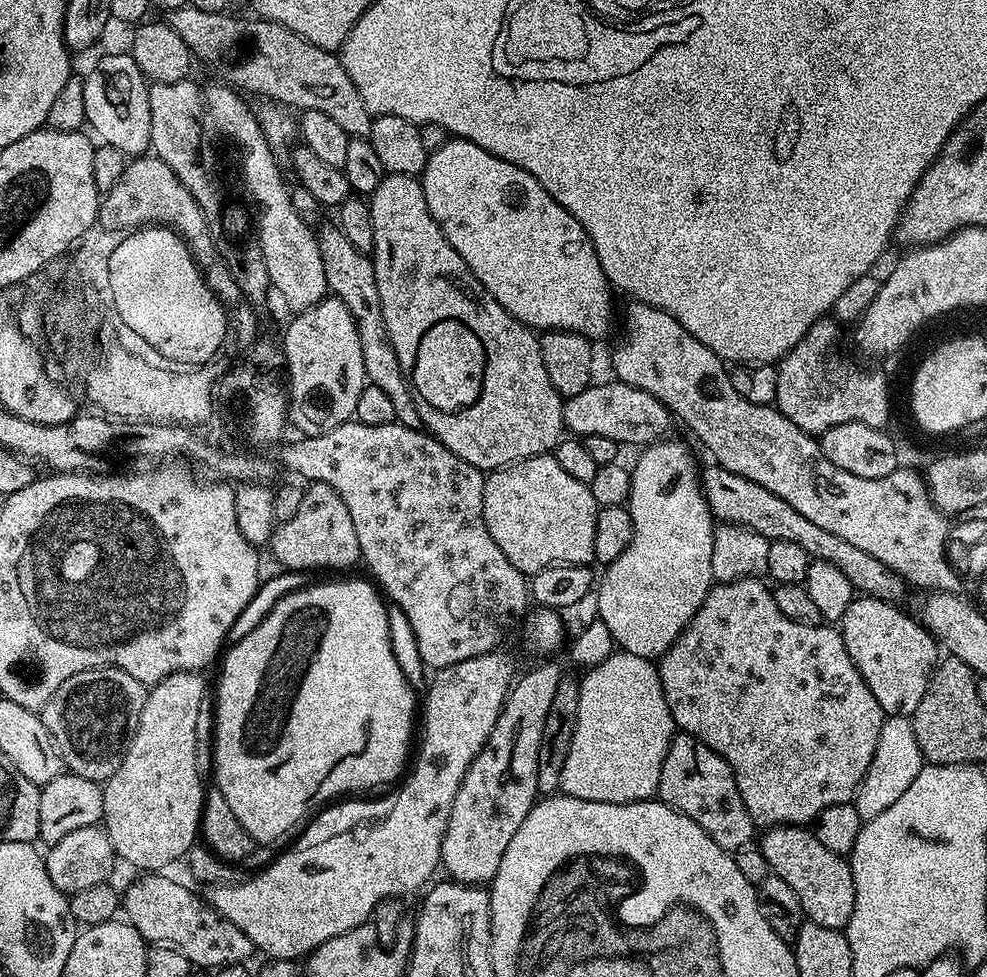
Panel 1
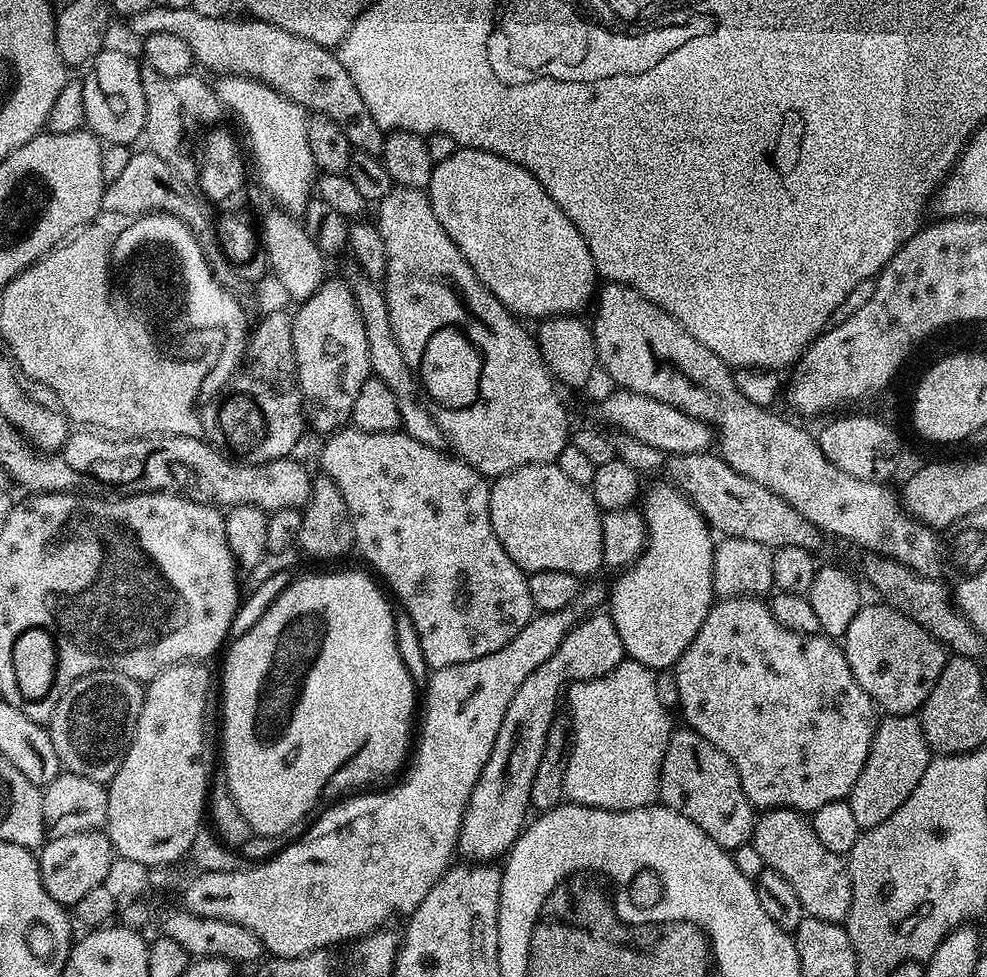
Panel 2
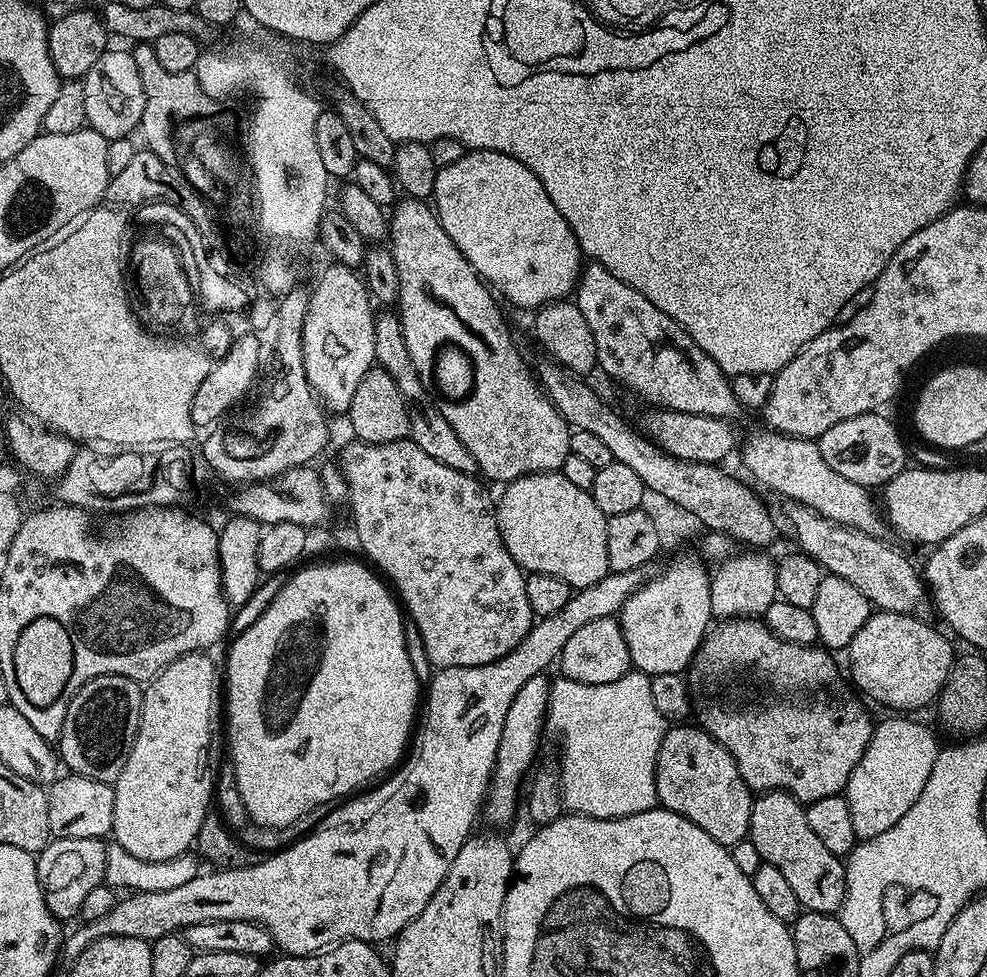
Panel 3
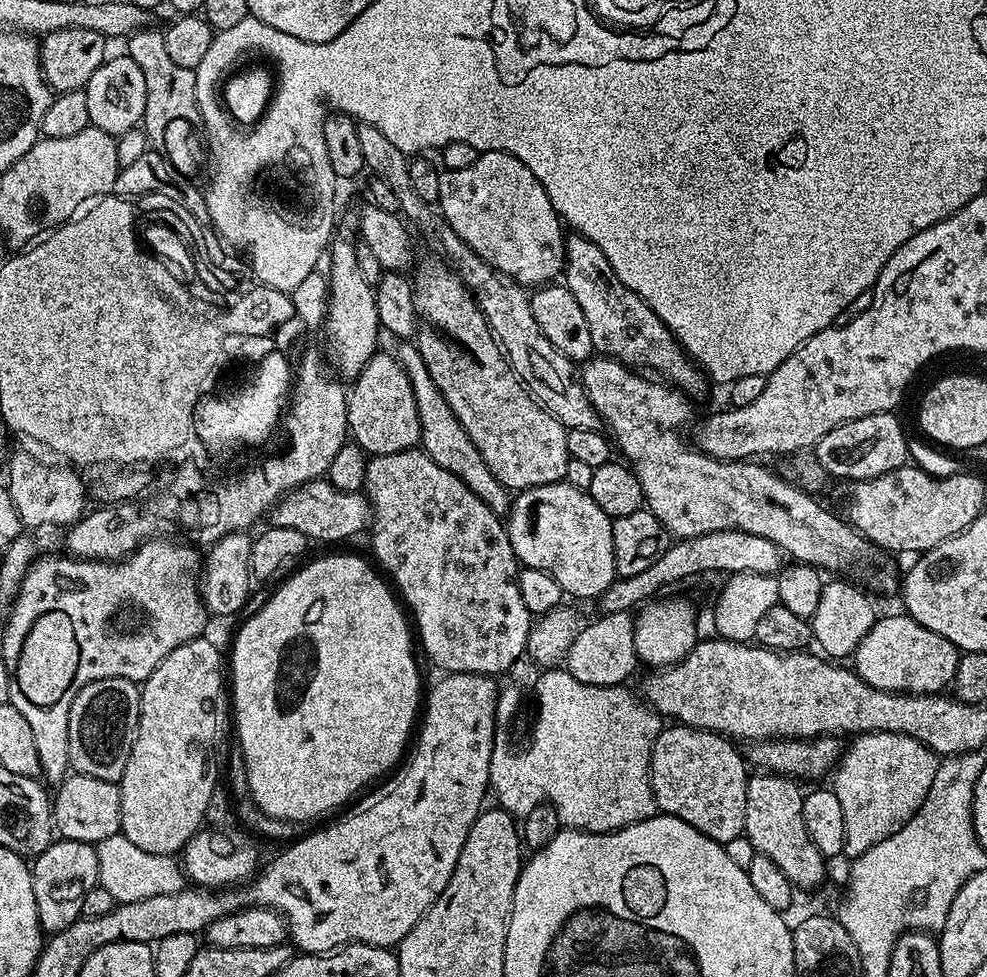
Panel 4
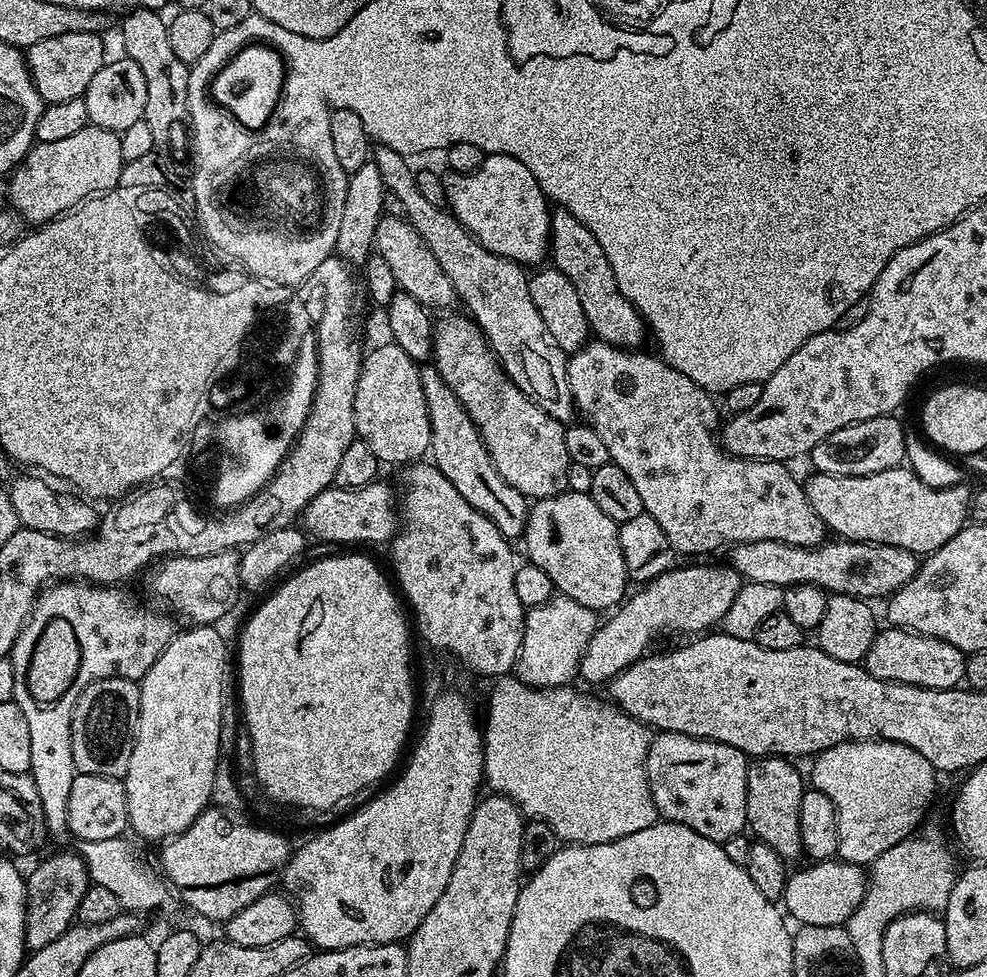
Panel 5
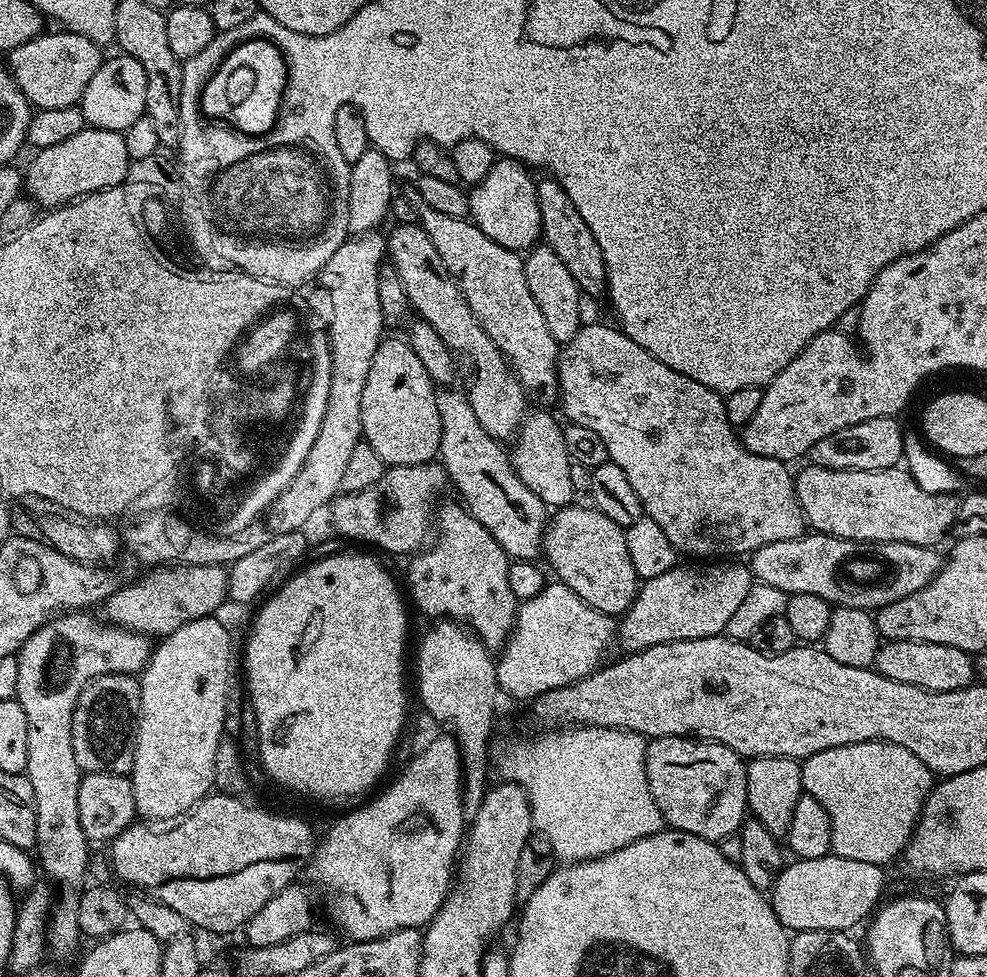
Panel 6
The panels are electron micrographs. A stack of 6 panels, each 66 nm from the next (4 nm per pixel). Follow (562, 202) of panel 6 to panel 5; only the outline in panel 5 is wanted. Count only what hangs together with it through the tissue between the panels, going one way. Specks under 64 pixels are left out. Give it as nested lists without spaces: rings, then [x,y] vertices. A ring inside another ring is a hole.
[[[556,206],[551,213],[550,260],[558,271],[570,278],[574,290],[578,290],[591,335],[615,348],[639,349],[644,336],[646,340],[646,325],[635,306],[625,298],[622,290],[618,290],[614,270],[610,270],[610,262],[606,262],[606,254],[602,254],[598,238],[594,238],[594,234],[590,234],[590,230],[570,214],[570,210]]]

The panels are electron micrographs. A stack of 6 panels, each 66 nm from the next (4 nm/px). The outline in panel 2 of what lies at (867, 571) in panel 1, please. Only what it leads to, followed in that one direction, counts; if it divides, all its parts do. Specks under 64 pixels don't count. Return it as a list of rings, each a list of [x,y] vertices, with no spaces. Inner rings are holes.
[[[715,451],[669,455],[667,460],[667,479],[700,511],[713,533],[720,532],[721,537],[730,539],[758,542],[773,550],[782,546],[802,546],[802,550],[821,551],[826,536],[818,526],[814,526],[814,522],[802,518],[802,514],[798,514],[790,502],[774,494],[774,490],[766,490],[766,486],[754,482],[754,478],[738,474],[738,470],[731,468]]]

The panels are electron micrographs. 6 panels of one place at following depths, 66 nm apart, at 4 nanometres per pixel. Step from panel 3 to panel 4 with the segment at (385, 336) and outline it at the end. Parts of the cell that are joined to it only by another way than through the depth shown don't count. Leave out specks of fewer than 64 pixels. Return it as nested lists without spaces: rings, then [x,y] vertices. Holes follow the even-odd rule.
[[[404,338],[397,344],[400,345],[394,348],[394,355],[410,382],[410,390],[414,394],[418,410],[419,447],[434,463],[442,466],[442,470],[450,470],[450,474],[462,478],[462,482],[466,482],[466,486],[470,486],[470,490],[474,490],[474,494],[478,494],[478,498],[482,498],[482,502],[486,502],[490,510],[494,510],[497,514],[507,513],[512,501],[509,491],[500,485],[494,474],[490,474],[490,466],[482,462],[478,446],[470,442],[470,434],[466,434],[466,430],[462,430],[462,422],[454,418],[454,410],[450,410],[446,398],[442,398],[442,392],[438,390],[438,386],[434,386],[434,380],[430,378],[430,372],[426,370],[426,364],[422,362],[422,356],[415,343],[411,339]]]

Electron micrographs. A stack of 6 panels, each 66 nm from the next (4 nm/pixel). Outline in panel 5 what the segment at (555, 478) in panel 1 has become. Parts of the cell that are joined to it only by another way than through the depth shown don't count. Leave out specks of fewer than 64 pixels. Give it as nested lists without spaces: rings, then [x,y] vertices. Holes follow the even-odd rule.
[[[567,491],[542,498],[529,507],[522,543],[524,542],[524,548],[528,551],[527,563],[538,566],[538,570],[546,570],[559,595],[569,596],[574,602],[593,610],[612,610],[625,599],[630,588],[626,562],[622,562],[622,546],[618,542],[619,533],[618,525],[606,518],[606,514],[598,510],[598,506],[594,506],[587,492]]]

